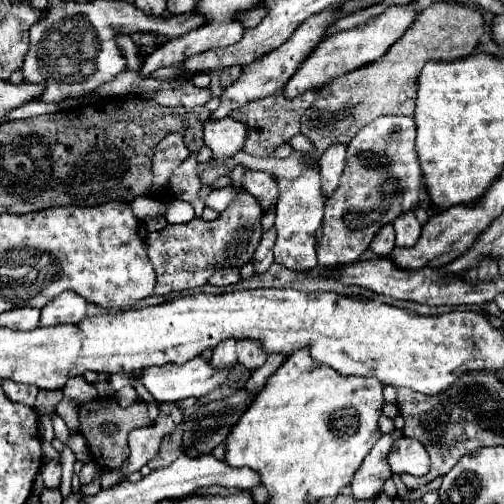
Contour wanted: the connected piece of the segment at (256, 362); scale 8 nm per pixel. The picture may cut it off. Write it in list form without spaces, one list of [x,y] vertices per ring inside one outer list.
[[[239,341],[237,343],[237,357],[239,357],[239,363],[251,371],[259,369],[267,359],[265,351],[255,341]]]

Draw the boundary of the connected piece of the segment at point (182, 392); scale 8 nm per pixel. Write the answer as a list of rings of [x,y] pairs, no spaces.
[[[203,357],[183,365],[163,365],[141,371],[139,383],[161,403],[175,403],[185,397],[203,397],[225,381],[229,369],[213,369]]]

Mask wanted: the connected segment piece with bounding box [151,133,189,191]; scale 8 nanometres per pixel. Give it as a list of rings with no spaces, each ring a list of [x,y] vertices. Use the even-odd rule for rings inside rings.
[[[179,133],[167,135],[153,155],[153,189],[151,191],[165,191],[171,173],[189,157],[189,149],[183,143]]]

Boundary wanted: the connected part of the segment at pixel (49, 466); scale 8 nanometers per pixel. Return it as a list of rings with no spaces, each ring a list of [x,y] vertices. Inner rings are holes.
[[[45,461],[43,469],[41,469],[41,477],[43,477],[47,489],[57,489],[61,483],[61,465],[57,465],[55,461]]]

